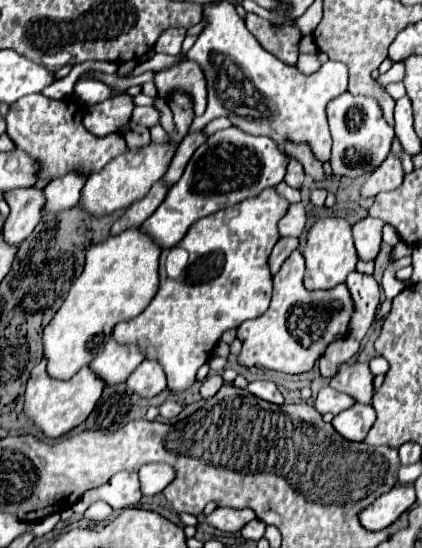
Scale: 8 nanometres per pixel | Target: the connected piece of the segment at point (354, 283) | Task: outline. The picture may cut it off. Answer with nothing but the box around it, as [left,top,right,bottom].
[347,270,381,340]

